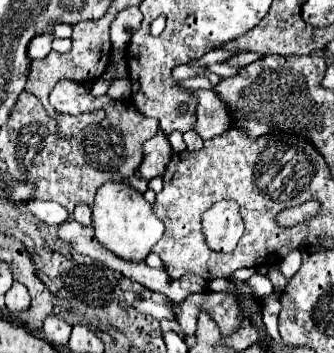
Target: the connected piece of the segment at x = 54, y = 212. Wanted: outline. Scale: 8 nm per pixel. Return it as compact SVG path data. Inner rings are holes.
M30 200L30 202L16 202L18 208L28 210L30 214L34 214L38 220L58 226L60 222L68 220L68 212L56 204L56 202L42 202L42 200Z

